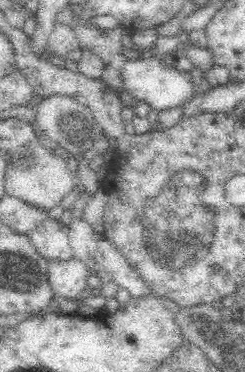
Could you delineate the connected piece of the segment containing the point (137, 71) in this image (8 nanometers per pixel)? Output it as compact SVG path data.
M157 58L126 59L121 67L121 76L122 89L133 96L134 101L147 103L157 112L181 106L196 95L192 76L175 68L170 60L164 62Z

